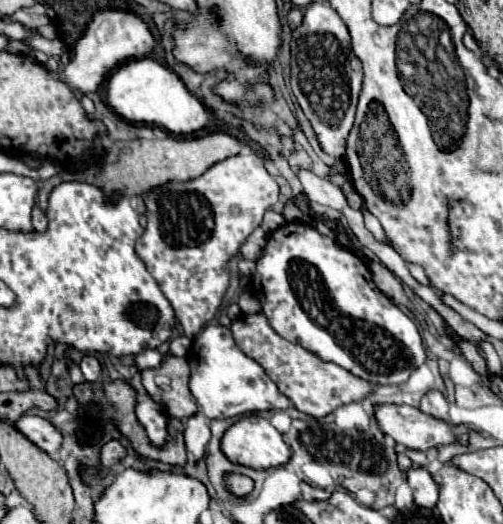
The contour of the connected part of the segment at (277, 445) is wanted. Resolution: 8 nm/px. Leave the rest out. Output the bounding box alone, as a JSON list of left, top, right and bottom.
[221,418,291,470]

